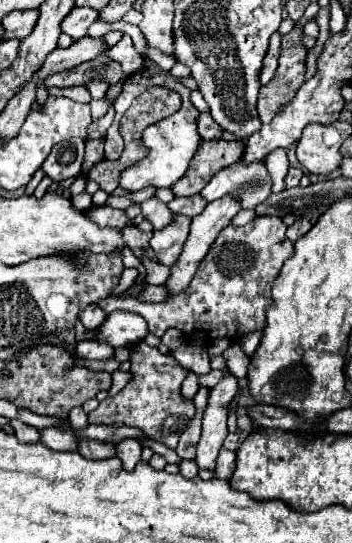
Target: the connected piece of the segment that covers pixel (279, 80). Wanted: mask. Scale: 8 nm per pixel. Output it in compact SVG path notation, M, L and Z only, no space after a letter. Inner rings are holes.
M294 26L286 36L282 36L282 52L278 58L278 70L272 84L260 88L258 114L262 124L272 122L272 118L284 110L288 102L296 96L296 90L304 84L306 72L306 46L302 44L304 26Z

